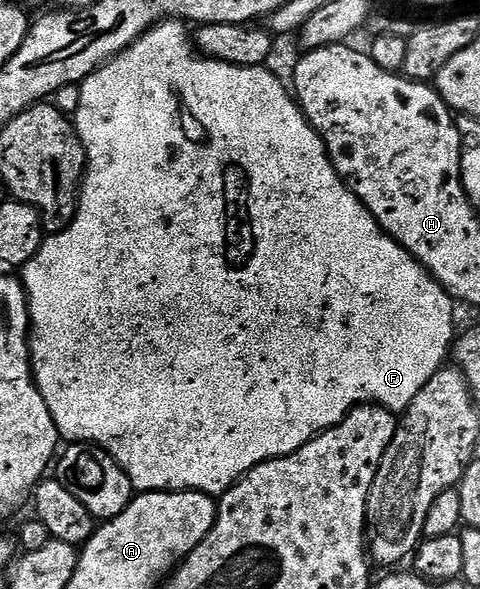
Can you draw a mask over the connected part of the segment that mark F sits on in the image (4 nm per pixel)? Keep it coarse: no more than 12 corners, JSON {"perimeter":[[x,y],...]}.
{"perimeter":[[266,66],[79,84],[60,440],[222,497],[457,338]]}

